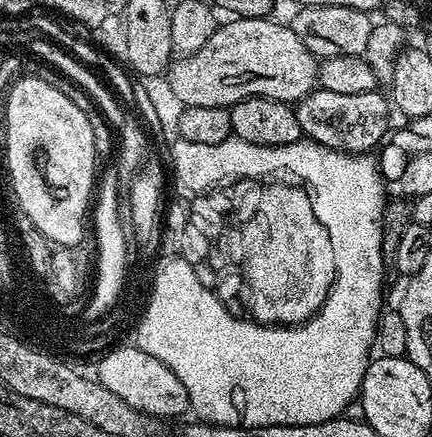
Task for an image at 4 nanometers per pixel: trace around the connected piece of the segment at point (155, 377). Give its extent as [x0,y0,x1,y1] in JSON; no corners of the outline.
[96,343,190,419]

